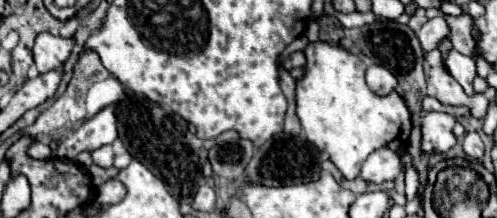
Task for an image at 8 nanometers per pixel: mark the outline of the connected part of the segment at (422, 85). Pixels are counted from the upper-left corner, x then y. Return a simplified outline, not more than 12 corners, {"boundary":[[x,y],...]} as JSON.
{"boundary":[[376,22],[360,48],[398,78],[396,92],[412,114],[408,154],[418,172],[418,198],[428,180],[422,152],[424,52],[402,24]]}

